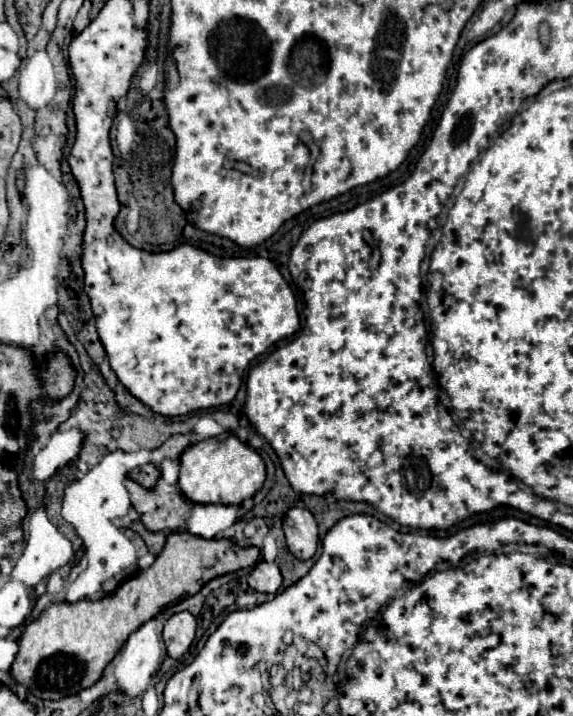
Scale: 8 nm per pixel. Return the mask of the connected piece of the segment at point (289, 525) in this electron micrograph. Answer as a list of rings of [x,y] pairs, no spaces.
[[[289,508],[283,520],[283,530],[289,550],[301,558],[309,560],[317,550],[317,522],[307,508]]]

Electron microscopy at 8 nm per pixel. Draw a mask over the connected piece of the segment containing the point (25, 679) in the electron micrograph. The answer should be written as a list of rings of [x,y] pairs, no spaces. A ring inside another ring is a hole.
[[[173,532],[167,536],[167,544],[155,562],[121,584],[113,594],[95,602],[57,602],[43,610],[43,614],[21,632],[11,674],[35,698],[43,700],[59,700],[91,688],[123,648],[129,634],[141,624],[157,616],[165,606],[197,594],[209,580],[255,566],[257,562],[259,550],[253,546],[239,548],[229,540],[205,540],[187,532]]]

